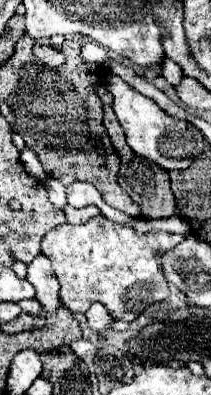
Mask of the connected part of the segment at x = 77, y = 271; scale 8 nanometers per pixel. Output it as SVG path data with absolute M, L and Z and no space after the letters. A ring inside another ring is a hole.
M100 214L80 226L56 226L42 238L42 252L52 260L60 282L60 300L66 308L84 314L92 302L102 302L116 320L132 322L148 306L170 296L160 256L184 238L184 234L170 232L136 232Z

